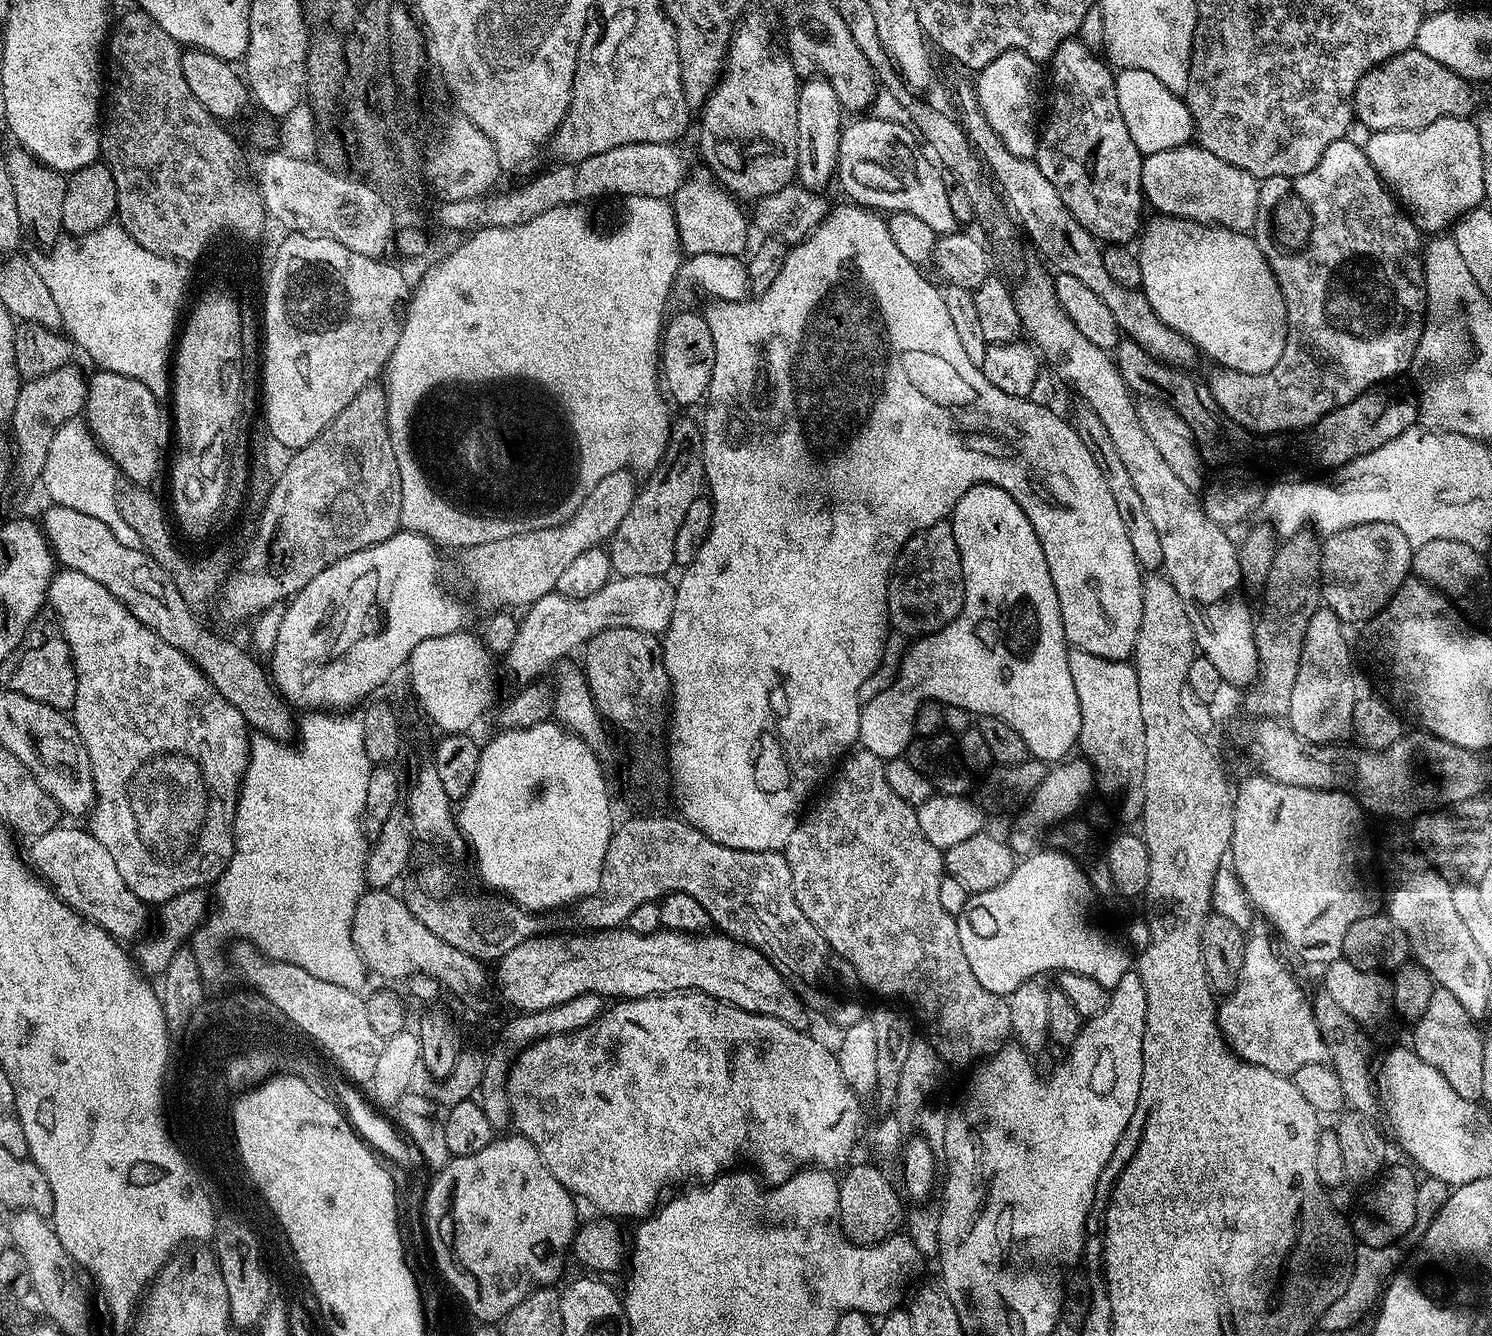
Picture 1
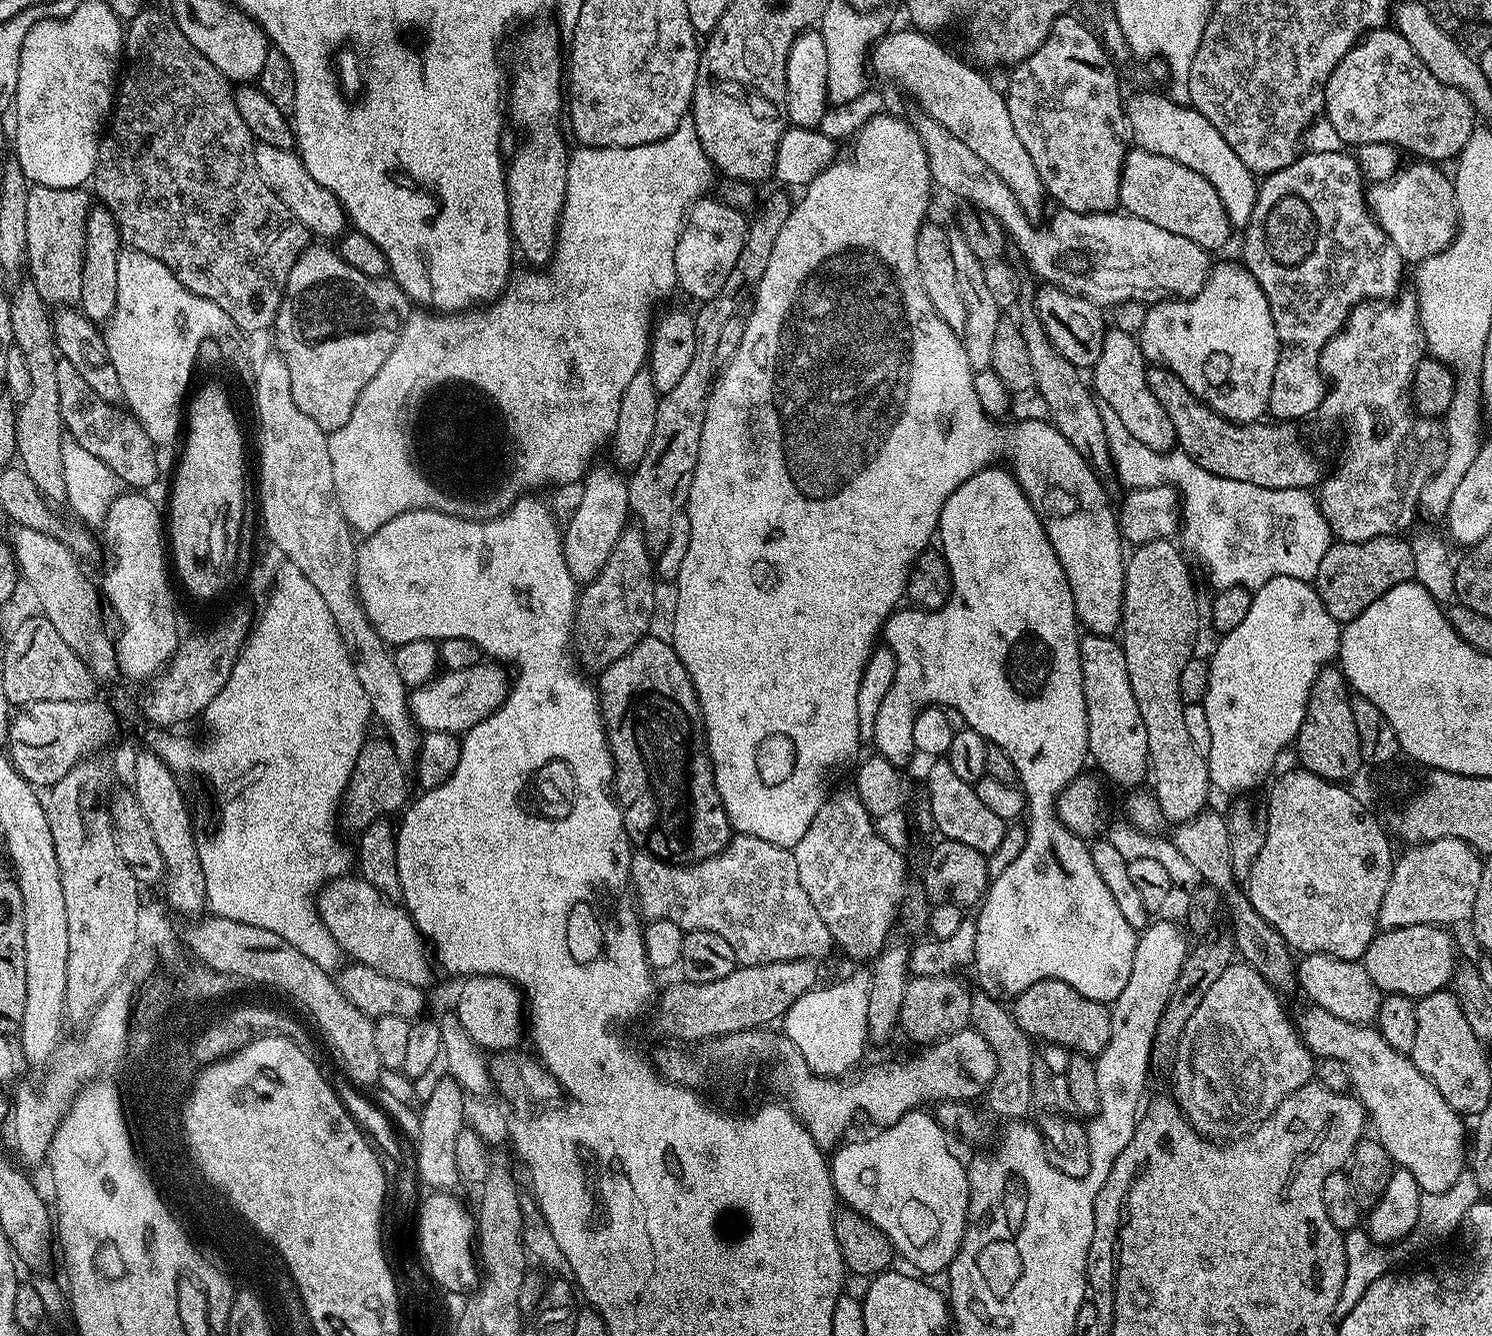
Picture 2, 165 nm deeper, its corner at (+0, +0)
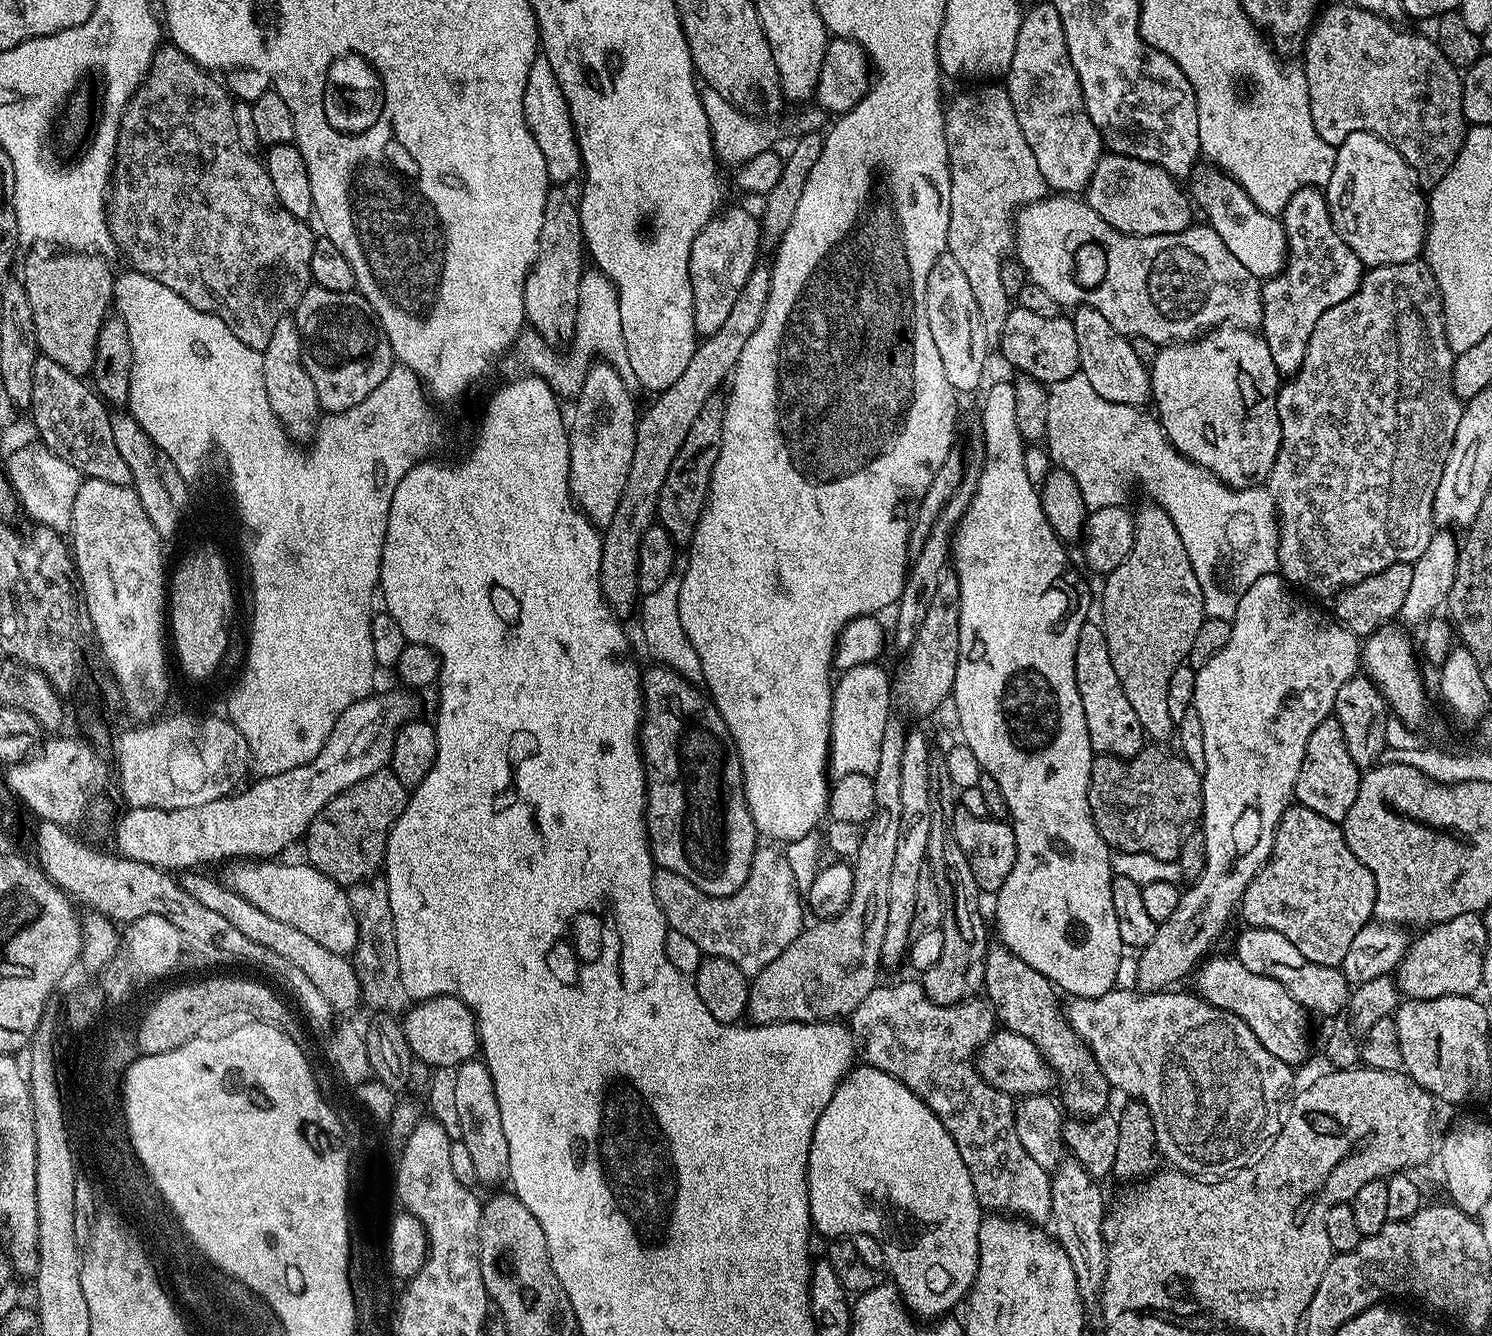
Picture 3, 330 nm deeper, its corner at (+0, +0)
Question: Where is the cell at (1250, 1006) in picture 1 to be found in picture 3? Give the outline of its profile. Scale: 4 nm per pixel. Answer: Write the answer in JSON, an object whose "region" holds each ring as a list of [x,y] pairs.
{"region":[[[1113,990],[1102,994],[1098,998],[1072,998],[1067,1001],[1066,1015],[1068,1017],[1068,1025],[1073,1028],[1079,1036],[1084,1039],[1084,1045],[1091,1050],[1094,1054],[1094,1058],[1098,1062],[1098,1066],[1102,1070],[1102,1074],[1107,1078],[1109,1085],[1113,1089],[1116,1088],[1120,1092],[1125,1092],[1128,1098],[1135,1098],[1139,1103],[1146,1106],[1146,1110],[1150,1110],[1150,1118],[1154,1118],[1154,1134],[1156,1135],[1156,1147],[1160,1150],[1160,1155],[1165,1161],[1168,1160],[1173,1169],[1177,1172],[1186,1172],[1189,1176],[1197,1178],[1223,1178],[1231,1176],[1234,1172],[1240,1172],[1242,1169],[1248,1167],[1249,1164],[1261,1159],[1267,1148],[1272,1145],[1272,1139],[1282,1130],[1284,1125],[1284,1119],[1288,1116],[1288,1110],[1290,1107],[1289,1097],[1293,1095],[1294,1087],[1292,1088],[1292,1072],[1294,1072],[1293,1065],[1282,1062],[1282,1058],[1274,1058],[1274,1054],[1270,1054],[1270,1050],[1266,1050],[1266,1046],[1262,1046],[1262,1042],[1258,1042],[1258,1038],[1254,1038],[1254,1032],[1250,1030],[1250,1026],[1246,1026],[1246,1022],[1242,1022],[1242,1018],[1238,1018],[1234,1014],[1230,1014],[1226,1010],[1221,1008],[1215,1008],[1213,1004],[1207,1004],[1205,1000],[1200,999],[1197,995],[1194,995],[1191,991],[1188,992],[1176,992],[1177,990],[1161,990],[1158,992],[1146,992],[1141,994],[1139,991],[1131,990],[1132,992],[1120,992],[1121,990]]]}

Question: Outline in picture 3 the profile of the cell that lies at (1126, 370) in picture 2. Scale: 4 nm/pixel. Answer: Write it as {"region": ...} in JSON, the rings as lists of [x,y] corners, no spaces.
{"region":[[[1083,306],[1075,309],[1070,319],[1074,326],[1074,334],[1078,334],[1080,347],[1080,371],[1090,378],[1090,386],[1102,394],[1110,402],[1144,406],[1149,403],[1152,394],[1152,378],[1149,369],[1138,362],[1138,354],[1134,354],[1134,346],[1129,337],[1118,334],[1106,318],[1093,308]]]}

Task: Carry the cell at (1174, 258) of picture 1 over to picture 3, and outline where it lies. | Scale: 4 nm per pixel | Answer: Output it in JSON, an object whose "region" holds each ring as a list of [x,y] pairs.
{"region":[[[1221,326],[1211,332],[1203,333],[1197,339],[1161,347],[1158,358],[1150,366],[1150,375],[1152,378],[1150,400],[1153,405],[1156,403],[1155,415],[1158,417],[1161,426],[1164,427],[1164,433],[1167,434],[1168,441],[1187,460],[1192,460],[1198,466],[1210,470],[1222,483],[1228,484],[1232,488],[1254,488],[1263,485],[1267,481],[1280,449],[1280,419],[1278,418],[1276,394],[1280,391],[1282,377],[1279,370],[1274,366],[1274,358],[1270,358],[1270,346],[1266,346],[1263,335],[1259,331],[1239,326]]]}

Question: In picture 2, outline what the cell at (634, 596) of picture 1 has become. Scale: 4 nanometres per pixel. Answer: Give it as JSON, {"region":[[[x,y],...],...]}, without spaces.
{"region":[[[481,662],[466,670],[441,671],[427,684],[411,689],[408,710],[416,727],[424,732],[469,732],[507,700],[510,676],[503,670],[499,663]]]}

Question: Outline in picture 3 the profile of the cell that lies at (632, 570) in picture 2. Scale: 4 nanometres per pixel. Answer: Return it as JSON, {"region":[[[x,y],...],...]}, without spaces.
{"region":[[[758,266],[746,278],[746,286],[742,286],[742,294],[738,294],[738,302],[730,310],[726,322],[714,334],[703,337],[697,343],[694,354],[690,358],[686,370],[682,370],[678,382],[665,392],[659,393],[648,409],[639,413],[636,421],[636,441],[634,442],[634,462],[630,462],[630,475],[626,477],[626,490],[622,490],[622,498],[616,507],[610,526],[602,532],[602,566],[600,567],[600,585],[602,594],[608,600],[613,612],[623,614],[637,607],[639,588],[639,544],[649,527],[654,524],[658,494],[662,490],[662,482],[666,482],[666,474],[670,474],[670,462],[674,462],[674,454],[678,454],[678,446],[686,438],[686,430],[698,418],[698,410],[702,410],[702,402],[715,395],[720,383],[731,377],[738,358],[745,348],[750,334],[758,330],[758,322],[762,322],[762,314],[766,310],[766,298],[770,298],[770,282],[772,270],[768,266]]]}

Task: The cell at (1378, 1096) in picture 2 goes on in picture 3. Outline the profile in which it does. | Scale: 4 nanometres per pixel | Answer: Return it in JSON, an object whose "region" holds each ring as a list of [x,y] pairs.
{"region":[[[1231,955],[1215,956],[1205,959],[1195,969],[1195,991],[1199,998],[1242,1018],[1242,1022],[1246,1022],[1246,1026],[1250,1026],[1254,1032],[1254,1038],[1258,1038],[1258,1042],[1262,1042],[1262,1046],[1266,1046],[1274,1058],[1282,1058],[1282,1062],[1299,1066],[1308,1056],[1309,1013],[1294,999],[1290,990],[1282,986],[1282,982],[1274,982],[1274,978],[1266,978],[1262,974],[1253,974]]]}

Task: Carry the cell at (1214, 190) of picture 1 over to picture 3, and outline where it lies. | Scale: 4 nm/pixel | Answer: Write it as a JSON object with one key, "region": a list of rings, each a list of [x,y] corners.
{"region":[[[1101,155],[1086,189],[1086,202],[1114,230],[1131,236],[1174,234],[1193,227],[1194,204],[1189,193],[1179,188],[1177,177],[1156,164],[1138,158]]]}

